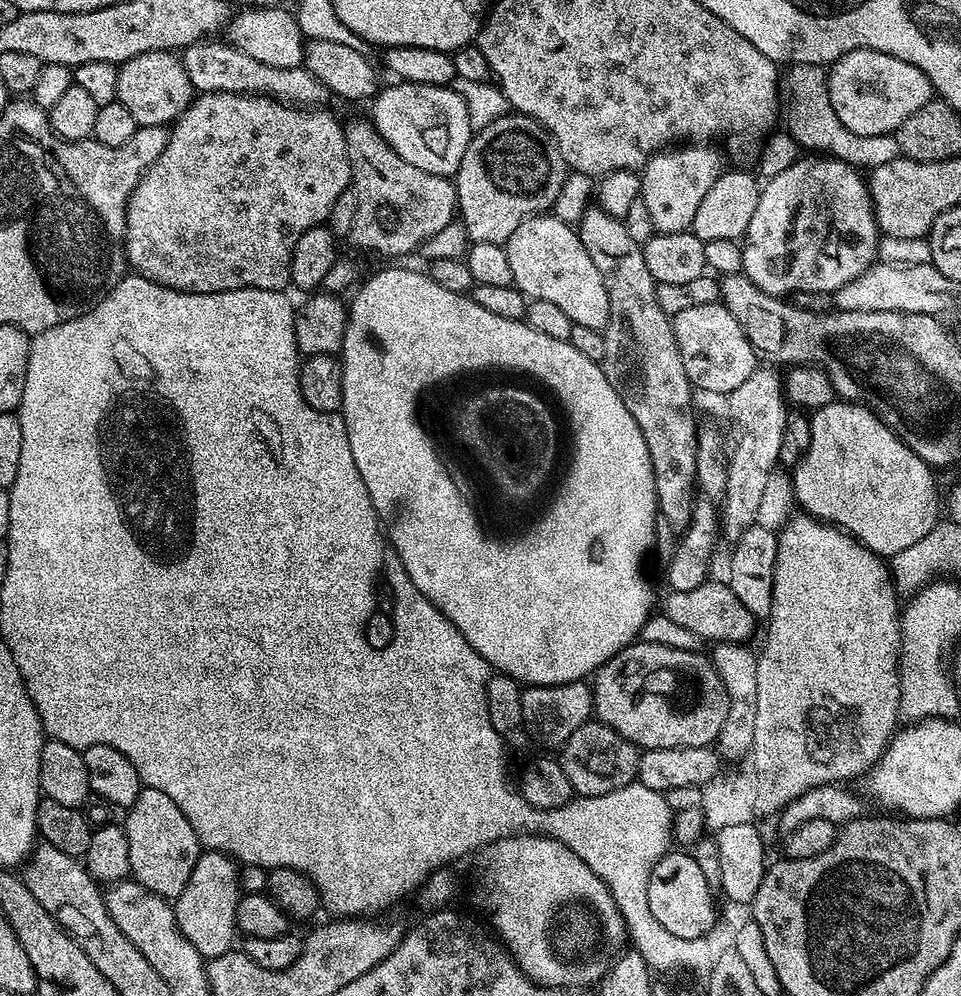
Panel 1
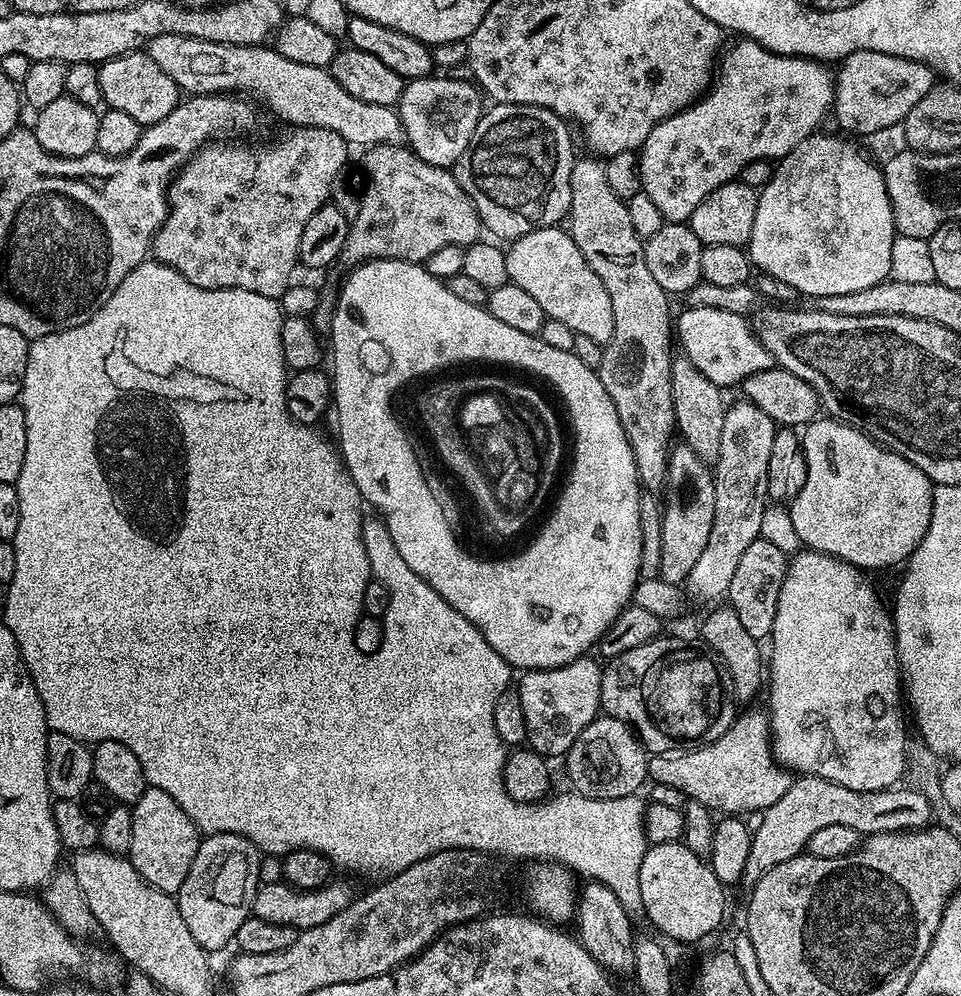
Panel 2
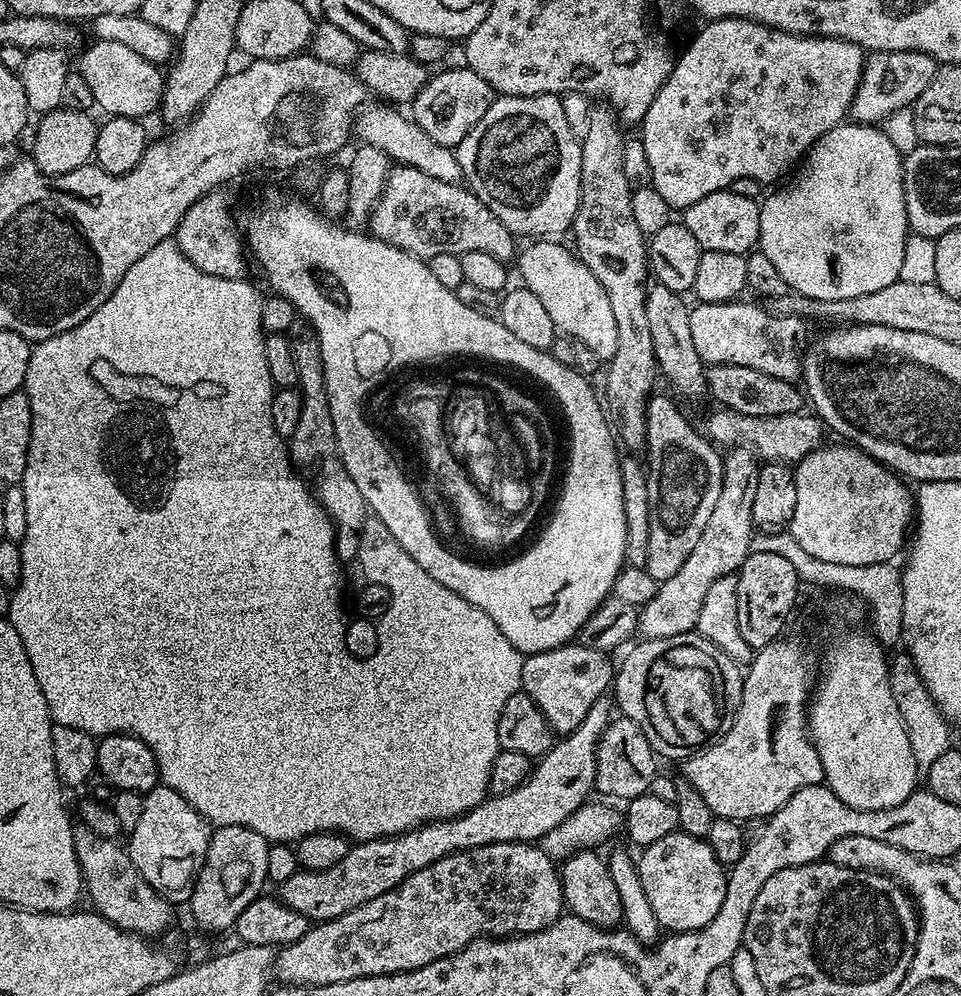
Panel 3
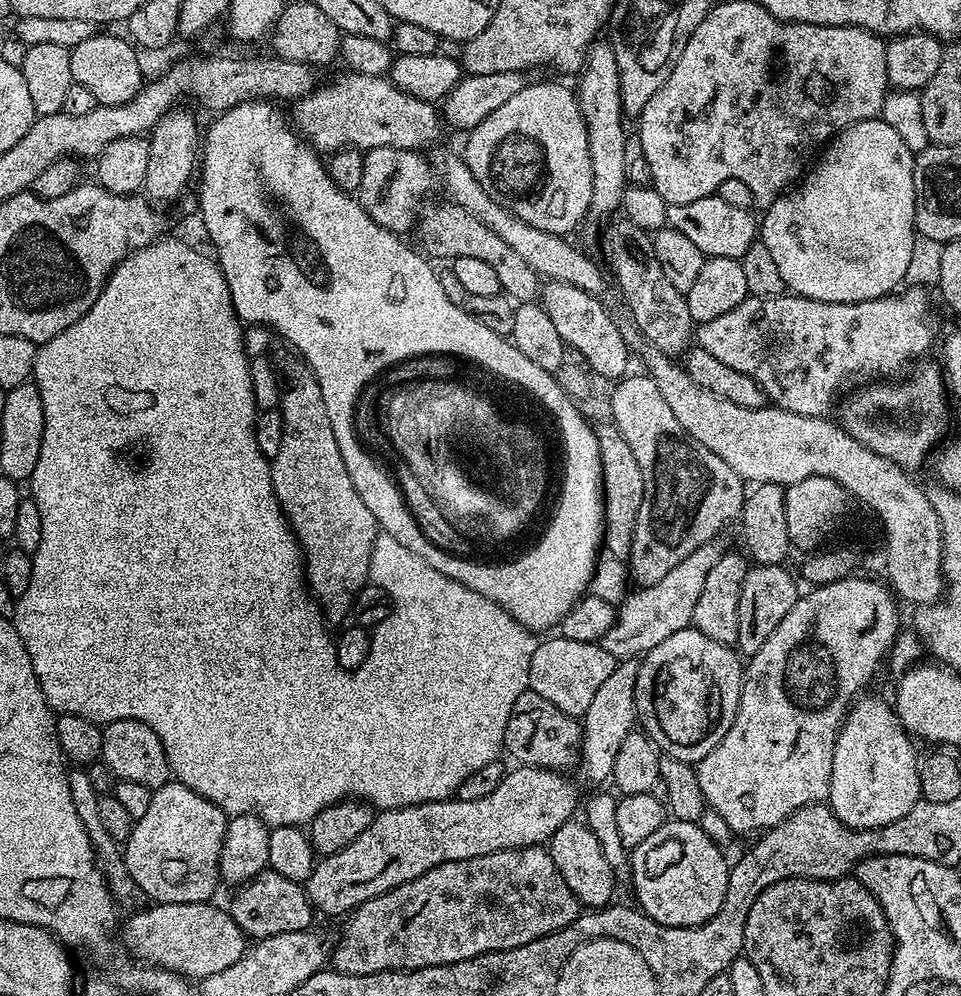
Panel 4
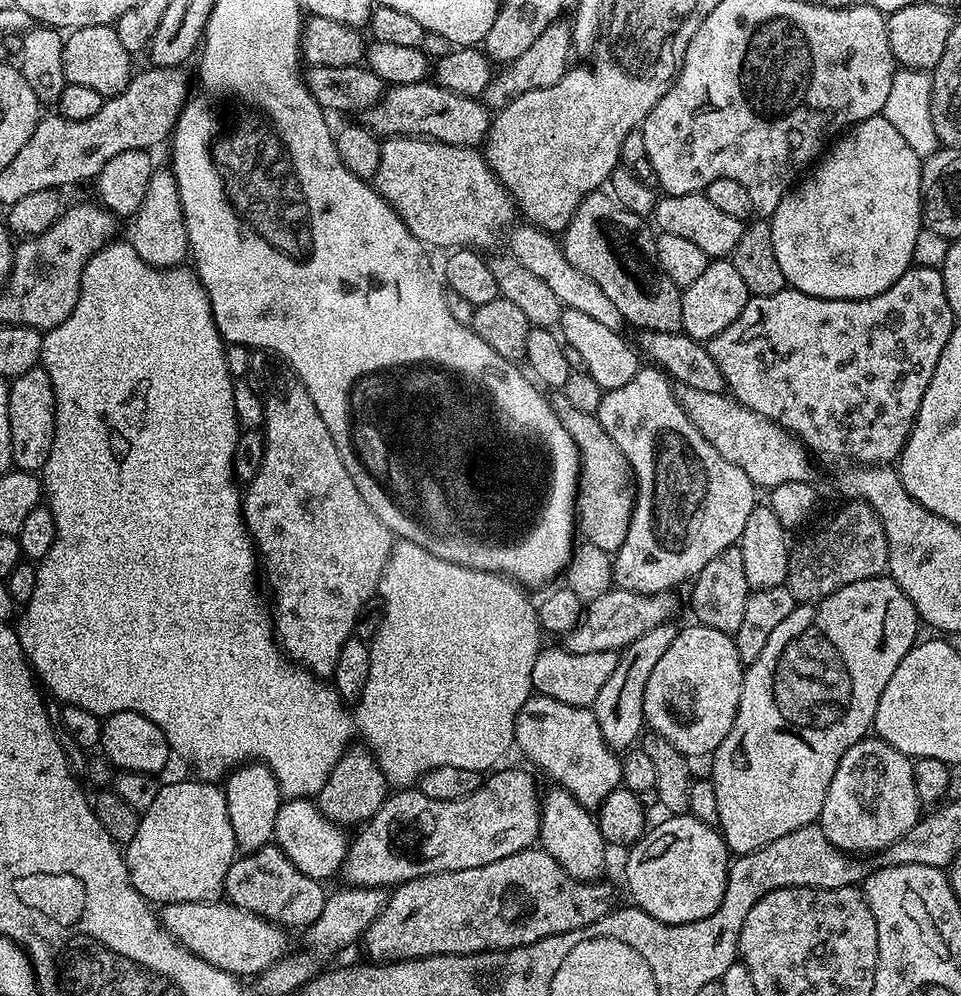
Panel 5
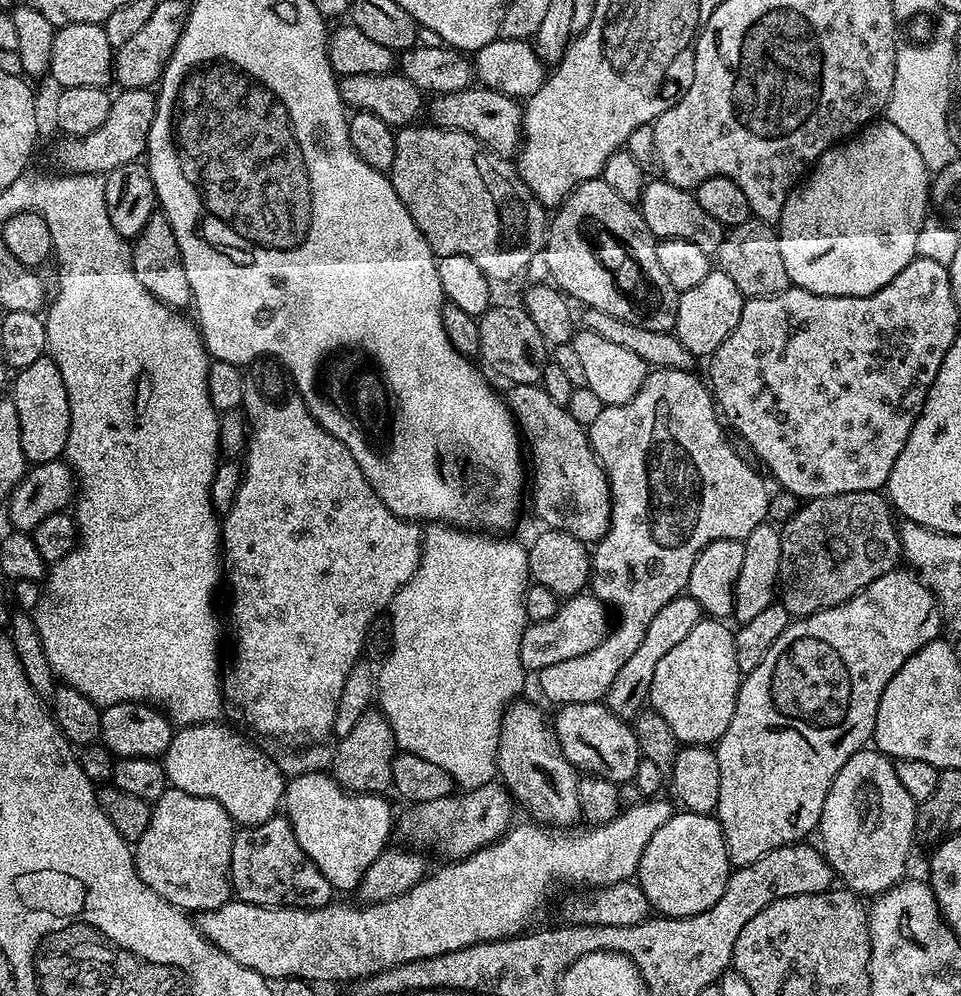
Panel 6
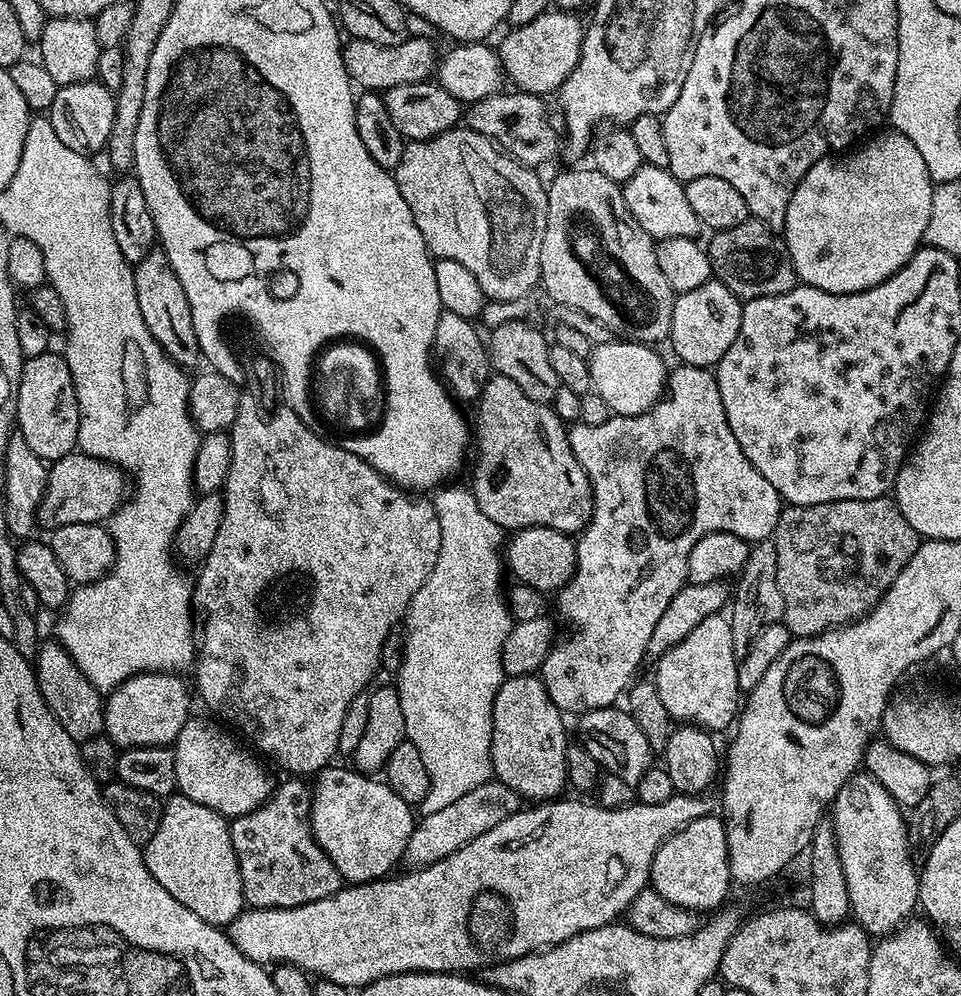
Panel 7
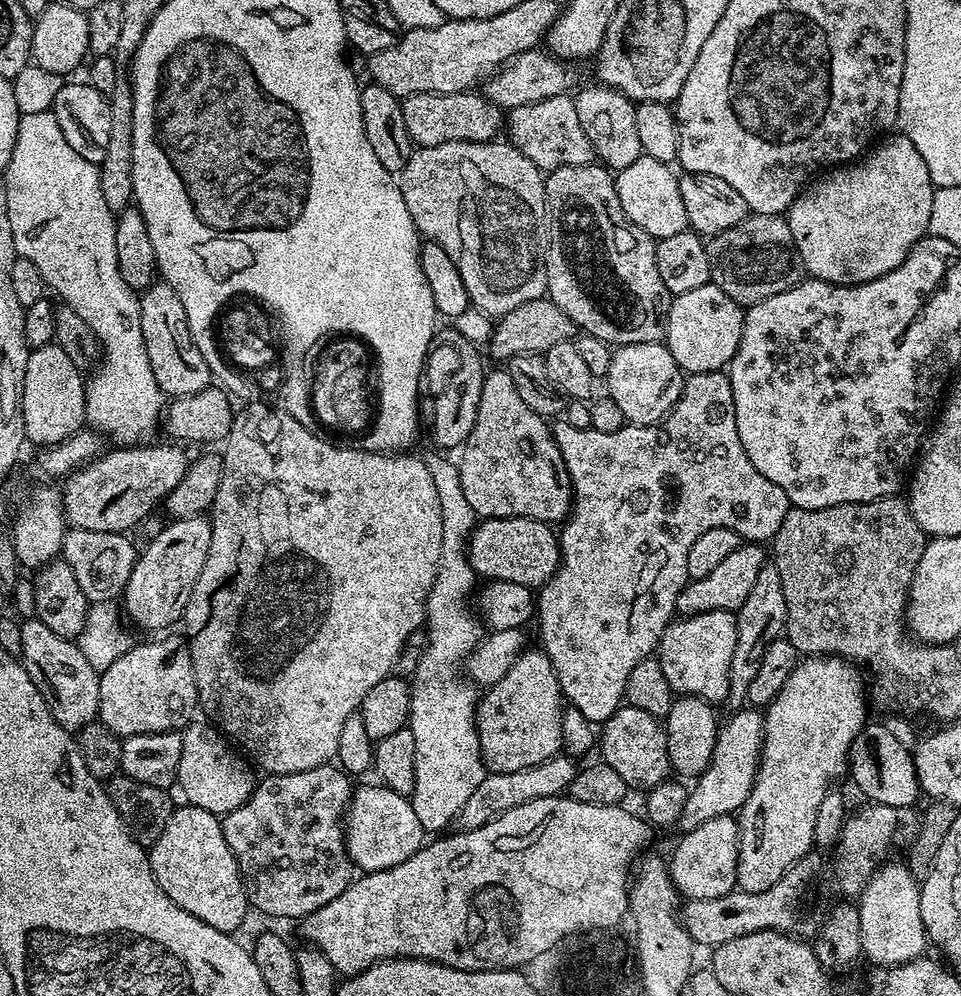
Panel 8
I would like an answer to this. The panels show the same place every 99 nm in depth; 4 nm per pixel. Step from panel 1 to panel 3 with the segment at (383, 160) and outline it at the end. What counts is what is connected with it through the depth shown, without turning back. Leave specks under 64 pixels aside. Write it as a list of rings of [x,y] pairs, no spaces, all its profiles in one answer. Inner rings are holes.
[[[396,166],[389,171],[386,186],[366,228],[376,239],[425,262],[438,254],[461,256],[470,250],[482,250],[508,262],[518,252],[517,237],[502,226],[502,222],[498,222],[492,211],[467,187],[430,178],[430,174],[407,166]]]

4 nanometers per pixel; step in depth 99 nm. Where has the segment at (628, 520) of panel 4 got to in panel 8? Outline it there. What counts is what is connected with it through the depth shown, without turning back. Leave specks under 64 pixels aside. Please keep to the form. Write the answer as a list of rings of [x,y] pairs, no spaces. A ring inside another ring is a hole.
[[[489,371],[485,375],[482,398],[478,398],[474,430],[470,430],[470,438],[466,438],[460,454],[458,467],[462,478],[462,494],[466,494],[466,502],[470,502],[477,517],[493,520],[525,516],[545,522],[560,522],[572,511],[572,479],[566,470],[562,450],[558,450],[552,436],[549,421],[522,402],[518,386],[514,386],[514,378],[508,371]]]

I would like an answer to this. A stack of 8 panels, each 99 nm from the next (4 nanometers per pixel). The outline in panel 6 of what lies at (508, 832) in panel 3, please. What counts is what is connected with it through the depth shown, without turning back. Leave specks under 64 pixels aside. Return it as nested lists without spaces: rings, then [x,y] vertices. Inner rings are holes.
[[[687,594],[675,596],[670,602],[666,602],[666,606],[662,606],[662,610],[658,610],[658,614],[654,614],[638,650],[634,650],[633,656],[624,663],[622,670],[618,670],[618,678],[614,678],[608,691],[606,703],[614,715],[632,722],[645,711],[650,682],[654,682],[654,669],[658,662],[662,662],[662,657],[669,650],[674,650],[674,646],[678,646],[678,642],[682,642],[682,638],[686,638],[686,634],[690,634],[690,630],[694,630],[694,626],[698,626],[701,619],[698,602]],[[503,783],[483,784],[481,788],[461,791],[438,802],[422,802],[415,810],[408,810],[398,820],[398,836],[409,840],[409,845],[425,844],[426,847],[445,848],[452,860],[464,860],[482,850],[488,844],[500,839],[509,828],[513,827],[512,808],[514,801],[511,792]]]

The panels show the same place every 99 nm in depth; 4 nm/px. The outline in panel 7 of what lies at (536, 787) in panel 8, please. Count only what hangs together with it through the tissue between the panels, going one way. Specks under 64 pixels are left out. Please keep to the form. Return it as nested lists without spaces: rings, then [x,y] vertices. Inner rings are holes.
[[[490,779],[482,786],[470,790],[470,794],[462,794],[462,798],[450,802],[450,806],[443,810],[433,807],[421,820],[419,817],[410,834],[410,842],[406,842],[403,863],[408,863],[409,869],[430,866],[454,854],[454,850],[462,850],[466,842],[474,842],[474,838],[486,834],[486,830],[494,830],[498,822],[506,822],[506,818],[521,811],[521,808],[522,797],[517,792],[510,790],[510,786],[498,779]]]

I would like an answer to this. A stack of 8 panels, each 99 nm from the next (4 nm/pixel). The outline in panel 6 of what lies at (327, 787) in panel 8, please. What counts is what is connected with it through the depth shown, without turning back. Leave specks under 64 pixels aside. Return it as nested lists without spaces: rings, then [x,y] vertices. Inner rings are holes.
[[[277,814],[252,827],[241,827],[232,837],[232,891],[235,899],[263,908],[324,908],[333,903],[334,889],[298,846],[288,817]]]

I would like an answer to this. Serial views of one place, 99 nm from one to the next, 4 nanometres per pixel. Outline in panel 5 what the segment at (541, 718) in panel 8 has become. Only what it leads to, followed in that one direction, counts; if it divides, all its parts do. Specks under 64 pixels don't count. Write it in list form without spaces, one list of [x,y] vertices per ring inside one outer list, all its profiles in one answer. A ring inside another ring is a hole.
[[[559,786],[550,788],[548,793],[546,791],[543,793],[540,802],[539,847],[543,848],[546,854],[550,854],[550,858],[554,858],[554,862],[558,862],[558,866],[562,866],[562,870],[566,870],[566,874],[570,874],[575,880],[599,881],[603,877],[600,875],[604,872],[606,845],[600,833],[600,827],[596,824],[595,815],[589,809],[581,806],[565,788]]]

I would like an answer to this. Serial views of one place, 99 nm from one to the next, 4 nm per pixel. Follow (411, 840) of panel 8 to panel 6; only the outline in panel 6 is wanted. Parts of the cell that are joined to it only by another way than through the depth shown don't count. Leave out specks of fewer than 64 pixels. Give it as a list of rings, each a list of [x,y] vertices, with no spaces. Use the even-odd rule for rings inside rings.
[[[304,770],[301,776],[296,776],[284,785],[282,803],[283,815],[288,817],[294,838],[298,838],[298,846],[316,866],[326,874],[326,882],[330,882],[337,893],[355,893],[356,887],[366,870],[389,847],[388,839],[394,836],[394,816],[392,808],[384,801],[385,797],[371,792],[349,792],[341,788],[335,776],[327,771]]]

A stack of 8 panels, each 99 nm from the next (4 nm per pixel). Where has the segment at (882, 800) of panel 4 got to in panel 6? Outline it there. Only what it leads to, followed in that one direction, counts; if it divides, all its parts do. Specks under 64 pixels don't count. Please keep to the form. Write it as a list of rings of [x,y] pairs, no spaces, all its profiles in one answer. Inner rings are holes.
[[[861,750],[838,770],[834,782],[830,786],[830,794],[826,794],[826,802],[822,806],[818,847],[823,852],[833,873],[845,880],[851,891],[864,898],[875,898],[880,893],[893,888],[905,879],[908,868],[908,855],[912,852],[912,844],[916,840],[916,805],[917,800],[906,794],[906,786],[898,782],[895,763],[877,750]]]

